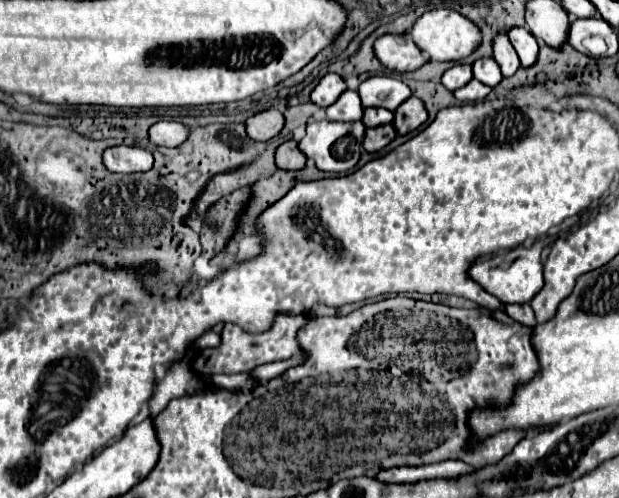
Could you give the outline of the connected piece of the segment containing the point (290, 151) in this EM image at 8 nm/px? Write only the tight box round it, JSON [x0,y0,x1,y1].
[276,141,306,171]

